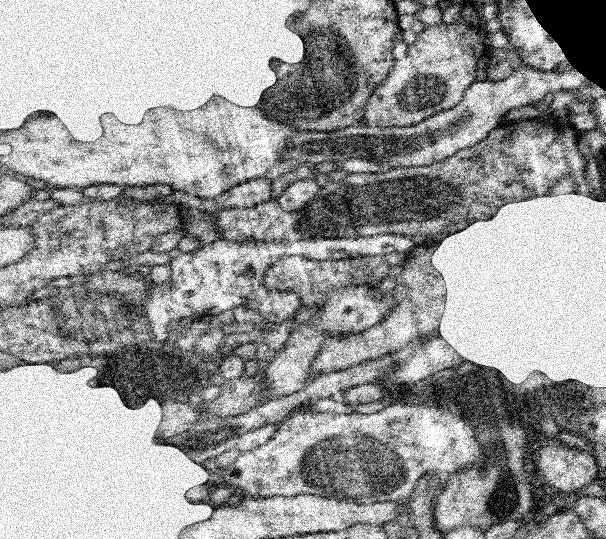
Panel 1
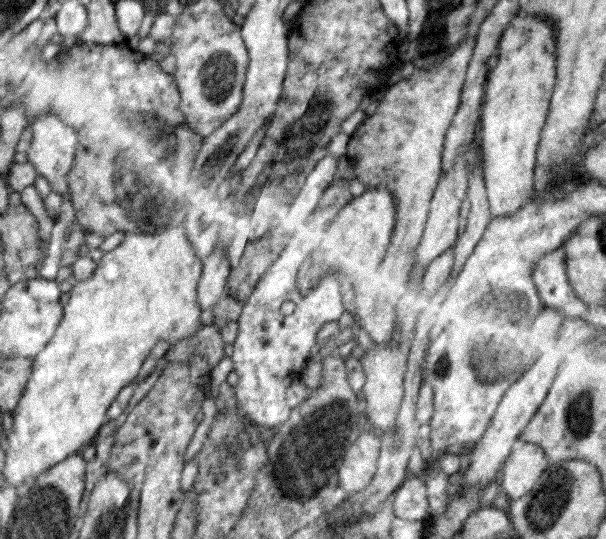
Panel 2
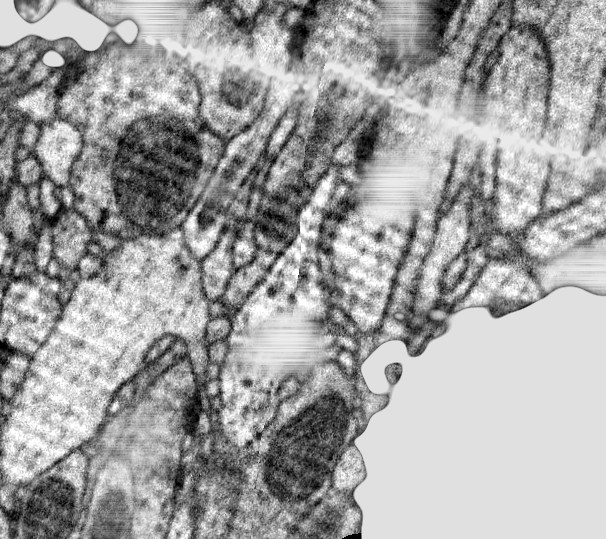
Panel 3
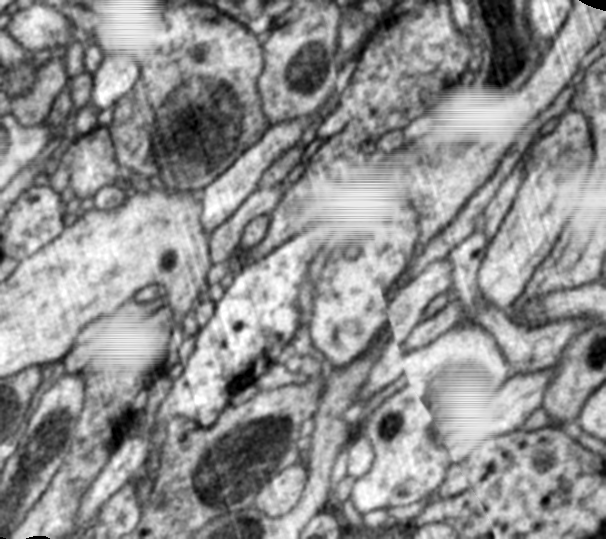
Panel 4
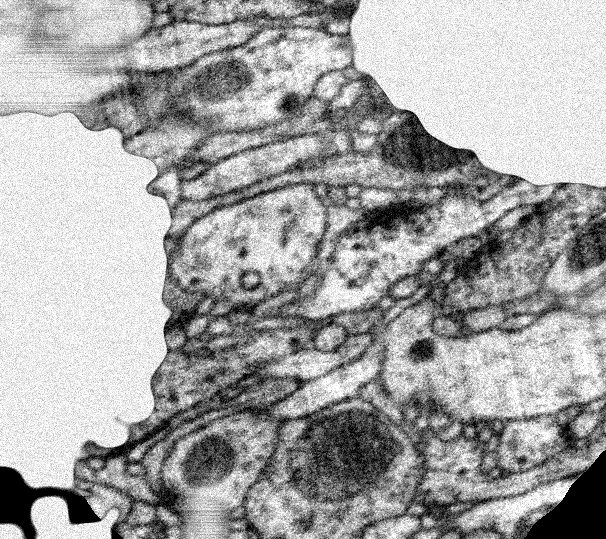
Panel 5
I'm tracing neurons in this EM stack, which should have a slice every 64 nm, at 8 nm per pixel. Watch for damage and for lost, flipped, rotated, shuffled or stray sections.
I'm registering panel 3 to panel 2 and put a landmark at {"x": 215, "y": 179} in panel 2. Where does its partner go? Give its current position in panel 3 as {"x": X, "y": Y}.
{"x": 238, "y": 183}

